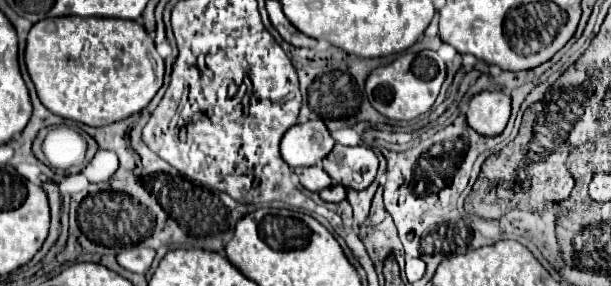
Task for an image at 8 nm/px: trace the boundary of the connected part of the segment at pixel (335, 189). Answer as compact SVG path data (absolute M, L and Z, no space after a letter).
M330 186L320 192L320 198L324 202L342 202L346 198L346 188L344 186Z

